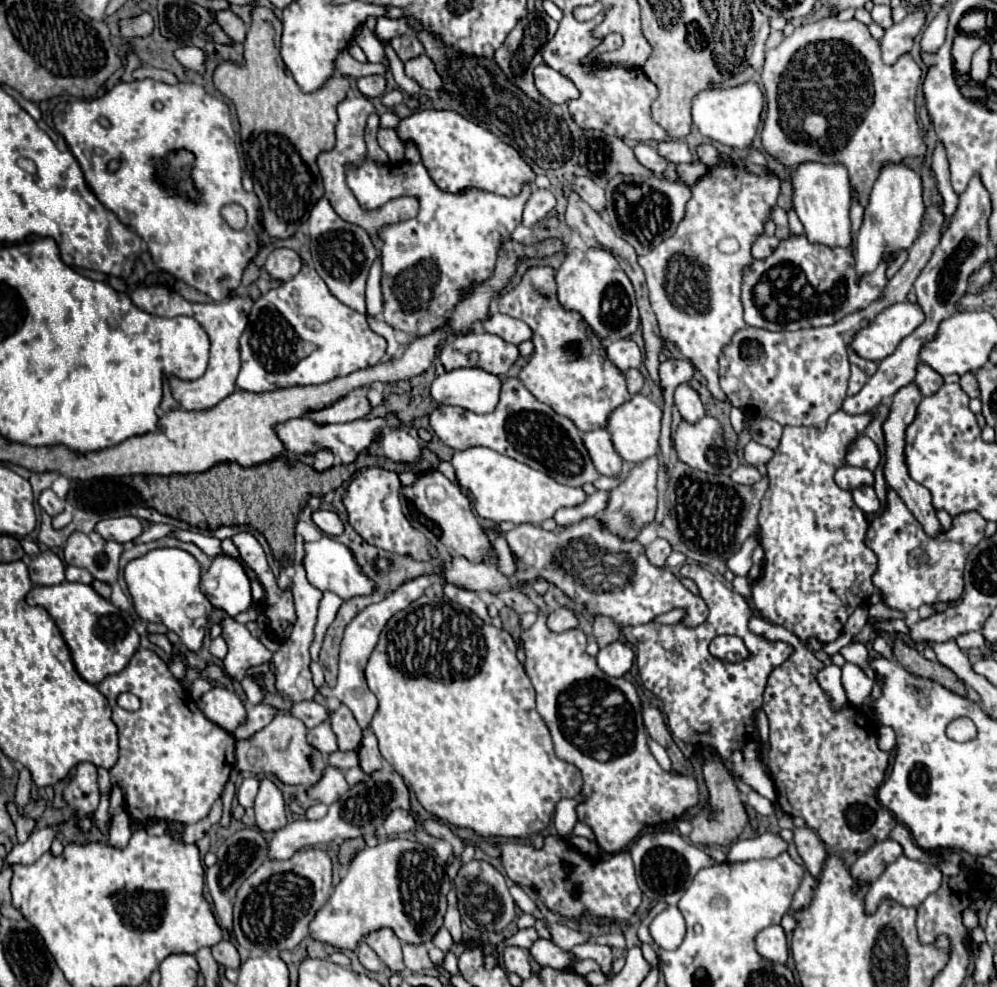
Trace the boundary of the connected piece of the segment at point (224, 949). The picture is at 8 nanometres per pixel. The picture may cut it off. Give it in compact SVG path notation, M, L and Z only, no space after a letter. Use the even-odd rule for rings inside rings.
M220 941L212 947L212 955L218 963L222 963L224 967L230 969L238 969L240 967L240 955L236 951L236 947L230 941Z

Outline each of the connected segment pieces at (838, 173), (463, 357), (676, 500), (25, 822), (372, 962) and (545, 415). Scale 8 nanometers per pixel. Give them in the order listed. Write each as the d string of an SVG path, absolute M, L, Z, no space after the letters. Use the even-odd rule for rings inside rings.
M802 163L796 171L792 171L792 185L794 185L794 211L798 213L804 229L806 239L810 243L820 243L826 247L852 247L854 233L850 229L850 187L848 187L848 171L844 165L822 165L822 163Z
M466 333L456 335L440 353L440 361L446 371L460 367L478 367L488 373L504 377L518 359L516 345L502 341L490 333Z
M678 459L670 467L668 483L668 513L680 529L682 543L696 553L714 559L730 559L740 551L742 543L758 531L760 501L768 489L768 479L762 477L750 489L736 489L736 483L726 475L710 475L694 471Z
M12 801L6 803L6 809L8 809L8 813L10 813L10 817L12 817L12 823L14 823L14 827L16 827L16 837L18 837L18 841L24 843L24 841L28 839L28 835L32 833L32 829L34 829L36 823L34 823L32 819L22 817L22 815L14 809L14 803L12 803Z
M362 941L360 945L358 945L358 957L360 957L360 963L368 969L368 971L380 971L384 965L380 963L380 959L378 959L378 955Z
M506 379L500 393L498 407L488 415L476 415L464 407L440 405L430 415L430 427L434 433L454 451L466 451L470 447L490 447L500 455L516 459L536 471L550 475L554 481L580 487L584 483L594 483L600 473L596 471L590 455L584 447L582 433L576 425L558 415L552 407L540 403L520 379Z

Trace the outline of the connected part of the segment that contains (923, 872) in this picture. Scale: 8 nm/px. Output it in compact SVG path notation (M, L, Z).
M900 855L900 857L898 857L894 863L890 863L890 865L886 867L886 871L870 885L870 889L868 889L868 893L866 893L866 899L864 899L864 909L866 909L868 915L872 915L872 913L878 909L880 901L884 901L884 899L892 899L892 901L896 901L896 903L900 903L900 905L904 905L904 907L918 907L930 893L938 891L940 883L942 883L942 873L940 873L938 867L934 867L932 863L912 861L912 859L904 857L904 855Z

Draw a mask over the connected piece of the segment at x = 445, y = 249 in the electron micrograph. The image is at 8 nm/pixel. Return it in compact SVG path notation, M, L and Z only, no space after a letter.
M366 159L360 167L350 167L346 179L360 207L366 211L378 209L402 195L412 195L420 201L420 211L414 219L388 225L380 233L384 319L408 333L414 333L424 321L446 317L462 299L464 289L492 275L498 249L516 225L520 225L524 203L532 193L530 183L524 183L516 197L502 197L482 189L448 193L438 189L422 163L408 161L376 165Z

